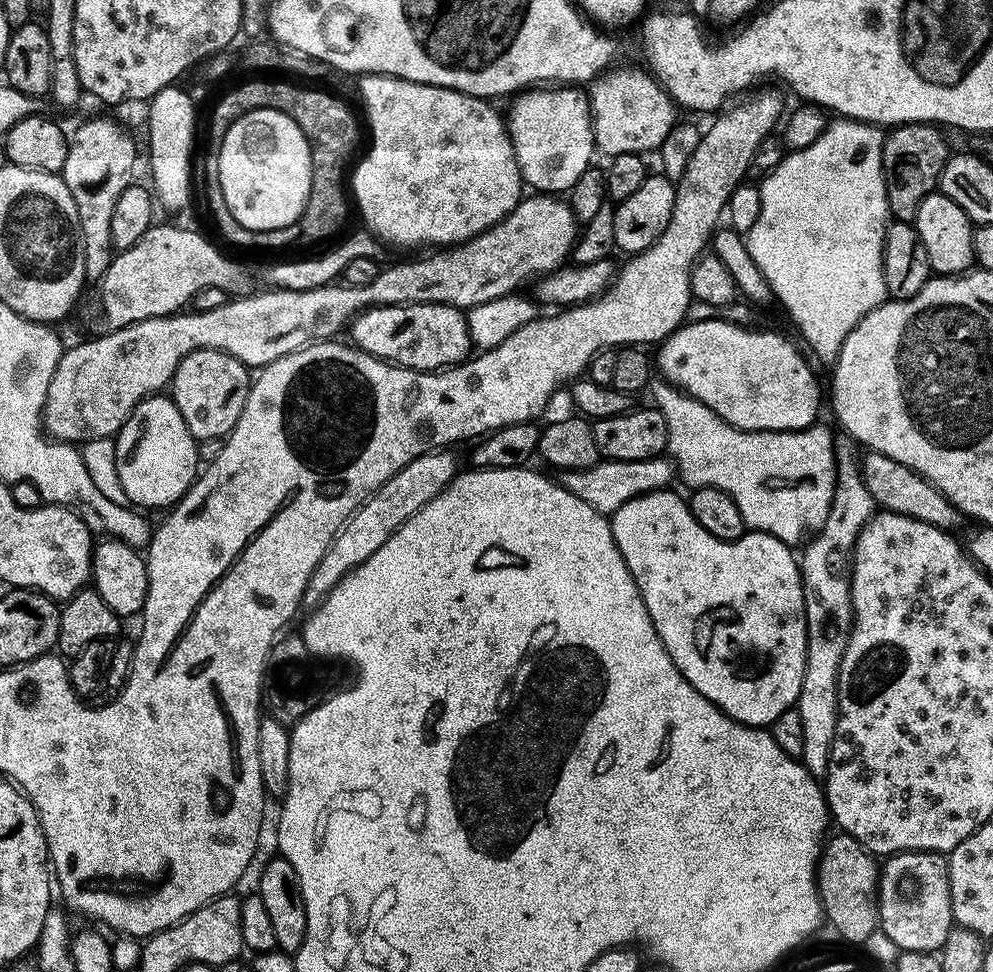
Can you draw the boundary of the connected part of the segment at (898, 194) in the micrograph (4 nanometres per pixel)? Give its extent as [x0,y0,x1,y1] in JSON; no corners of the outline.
[882,124,950,221]

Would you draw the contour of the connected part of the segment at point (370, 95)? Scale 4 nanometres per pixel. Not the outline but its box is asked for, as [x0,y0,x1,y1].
[350,74,522,248]

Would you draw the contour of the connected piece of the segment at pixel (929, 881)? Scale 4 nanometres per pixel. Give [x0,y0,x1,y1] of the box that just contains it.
[878,852,952,953]

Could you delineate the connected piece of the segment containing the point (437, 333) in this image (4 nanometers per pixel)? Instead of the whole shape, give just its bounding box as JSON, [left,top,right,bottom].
[350,304,474,372]

